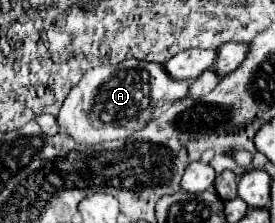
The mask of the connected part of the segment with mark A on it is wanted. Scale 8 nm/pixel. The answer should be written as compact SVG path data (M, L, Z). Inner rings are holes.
M226 42L218 50L200 50L200 48L184 50L176 56L172 56L164 64L170 78L168 78L168 74L164 74L162 64L148 64L148 62L140 62L140 60L124 60L118 66L90 68L82 76L82 80L70 90L58 116L56 118L50 114L38 116L36 122L44 134L56 134L58 126L60 126L60 132L64 132L66 136L70 136L72 140L82 142L82 144L98 144L98 142L106 142L106 140L128 138L146 126L146 122L150 120L150 116L156 108L182 100L186 94L190 94L192 98L200 98L200 96L208 94L210 90L214 90L218 76L222 78L228 72L232 72L244 60L246 50L248 50L248 44L238 44L238 42ZM172 78L184 80L184 82L174 82ZM192 78L196 78L196 80L190 86ZM188 86L190 86L190 92L188 92Z

